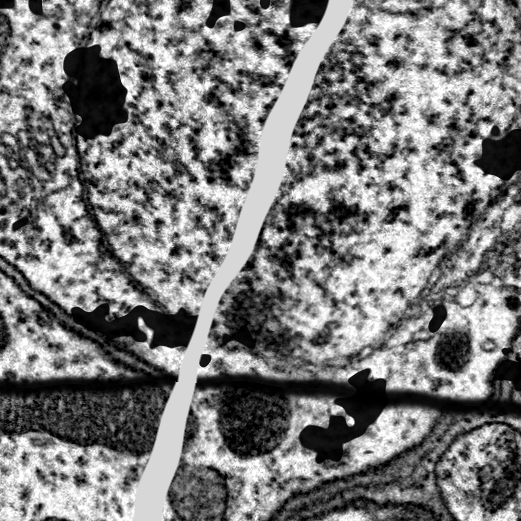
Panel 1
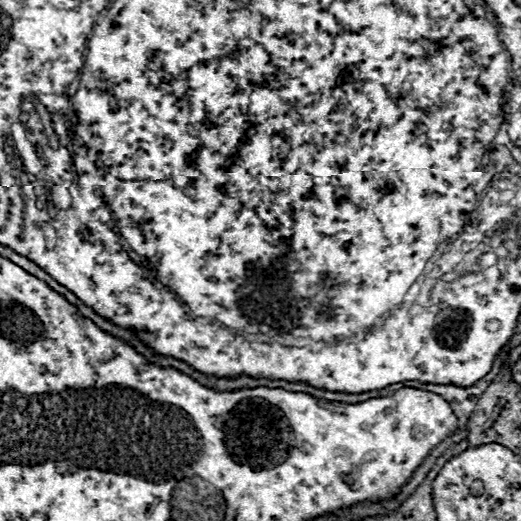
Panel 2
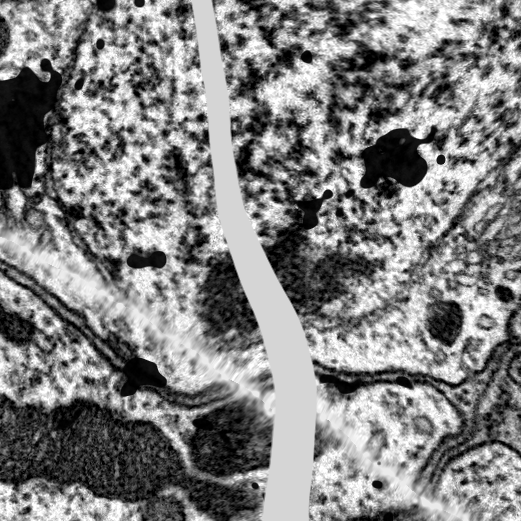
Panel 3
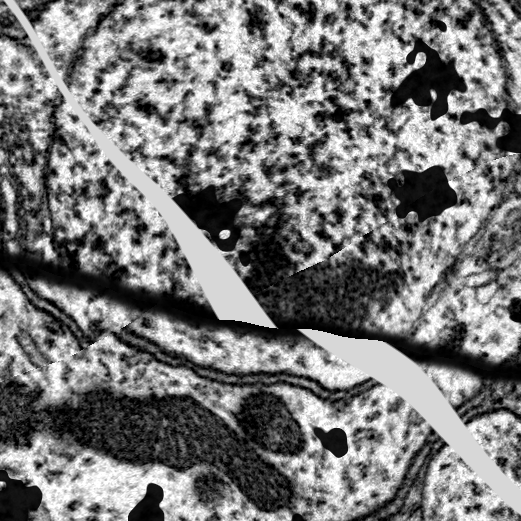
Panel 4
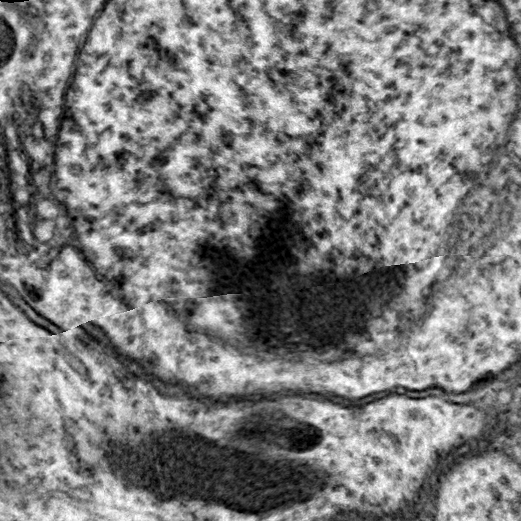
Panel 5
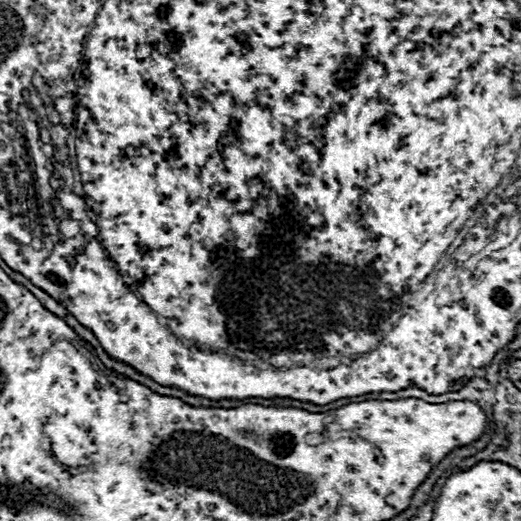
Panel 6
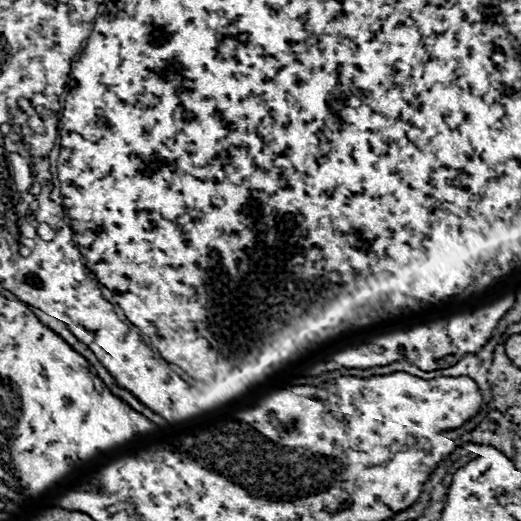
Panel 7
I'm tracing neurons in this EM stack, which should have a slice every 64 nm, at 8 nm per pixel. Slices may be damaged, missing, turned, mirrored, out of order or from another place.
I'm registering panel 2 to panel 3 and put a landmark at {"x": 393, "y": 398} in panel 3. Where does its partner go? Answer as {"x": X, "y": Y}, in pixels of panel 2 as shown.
{"x": 391, "y": 413}

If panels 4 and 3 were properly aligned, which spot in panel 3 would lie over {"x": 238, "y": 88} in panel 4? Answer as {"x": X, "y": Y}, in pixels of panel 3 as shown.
{"x": 236, "y": 64}

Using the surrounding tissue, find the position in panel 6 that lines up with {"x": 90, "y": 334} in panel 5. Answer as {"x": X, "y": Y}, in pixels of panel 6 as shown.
{"x": 80, "y": 334}

